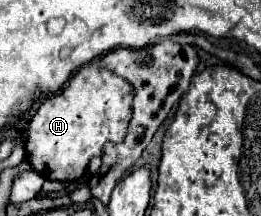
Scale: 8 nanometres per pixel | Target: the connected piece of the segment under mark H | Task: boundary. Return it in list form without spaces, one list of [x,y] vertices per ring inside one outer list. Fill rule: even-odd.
[[[96,62],[78,68],[64,88],[50,98],[34,114],[24,144],[30,166],[46,180],[76,182],[84,176],[88,162],[104,154],[104,144],[120,144],[130,122],[134,88],[128,80],[114,76]]]

